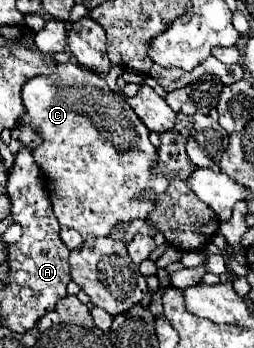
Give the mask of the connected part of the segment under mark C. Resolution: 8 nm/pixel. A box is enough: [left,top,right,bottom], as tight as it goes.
[17,64,175,240]

